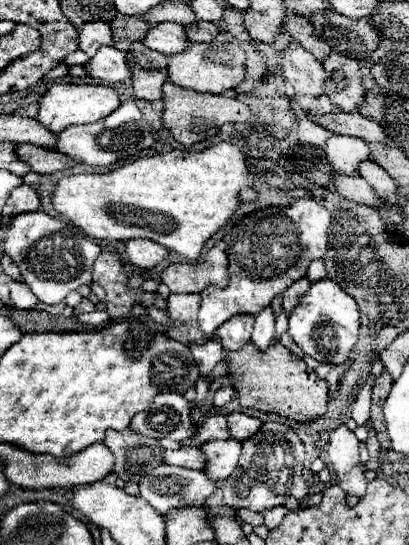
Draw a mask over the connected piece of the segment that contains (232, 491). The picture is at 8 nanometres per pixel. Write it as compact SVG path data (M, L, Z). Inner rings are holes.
M265 422L261 430L243 442L243 452L235 472L225 480L223 506L233 510L247 508L251 512L265 512L275 506L287 506L293 510L313 488L303 478L305 448L299 436L277 422Z

